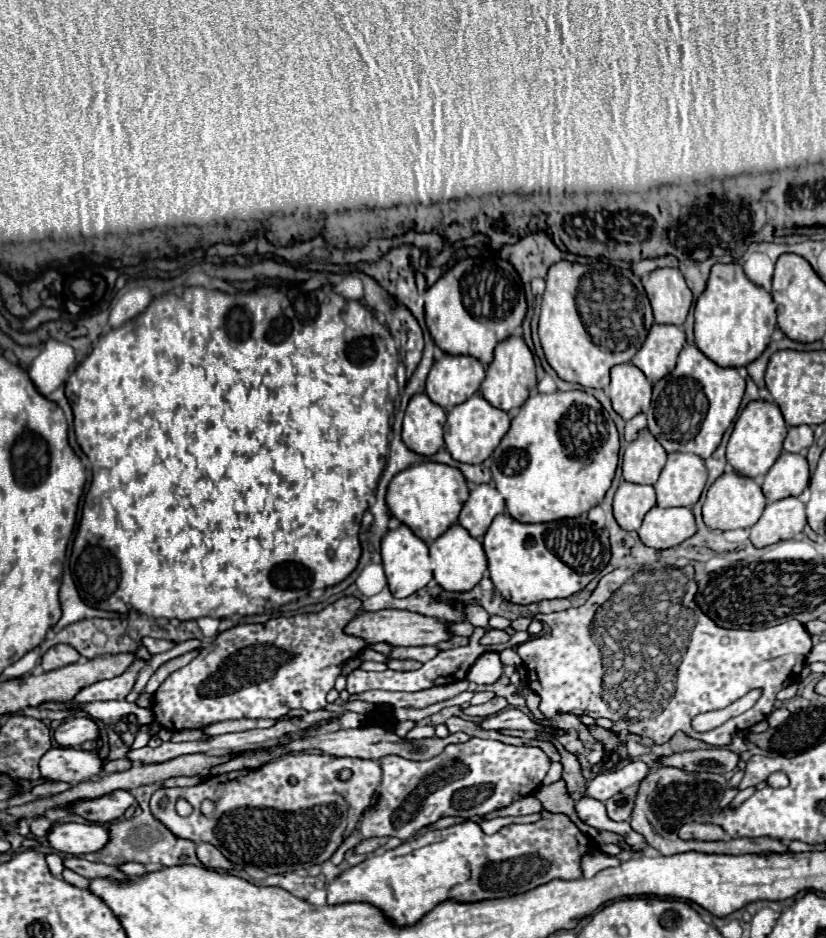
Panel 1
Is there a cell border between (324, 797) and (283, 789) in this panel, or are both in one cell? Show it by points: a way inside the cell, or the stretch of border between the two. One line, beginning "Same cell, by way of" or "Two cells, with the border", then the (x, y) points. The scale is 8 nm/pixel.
Same cell, by way of (288, 803)

